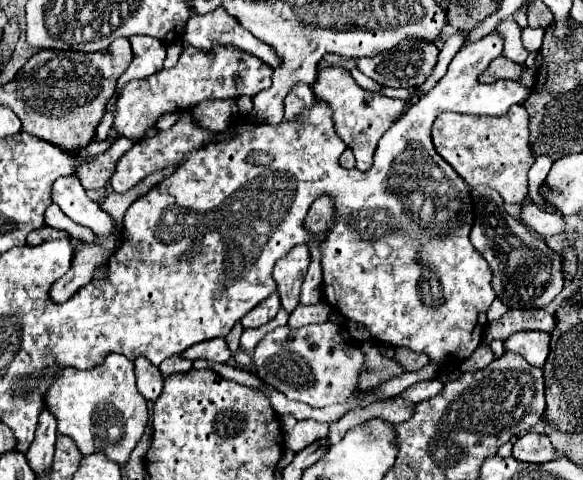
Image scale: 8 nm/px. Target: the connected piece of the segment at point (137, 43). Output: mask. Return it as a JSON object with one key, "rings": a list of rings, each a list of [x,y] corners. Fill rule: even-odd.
{"rings":[[[130,36],[128,40],[134,50],[134,60],[130,68],[120,76],[118,88],[124,88],[130,80],[160,72],[166,58],[166,46],[160,44],[160,40],[152,40],[150,36]]]}

